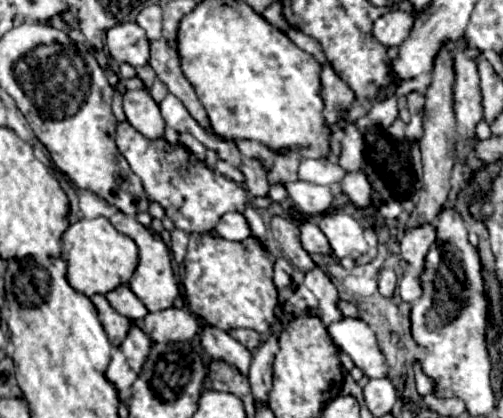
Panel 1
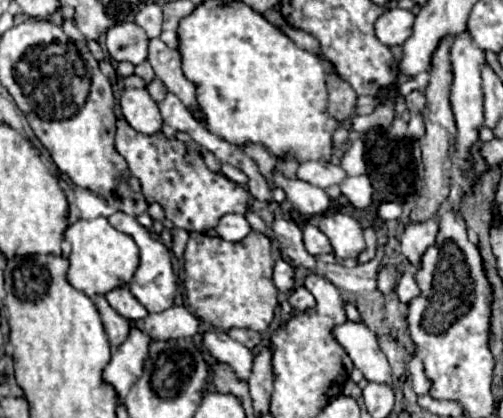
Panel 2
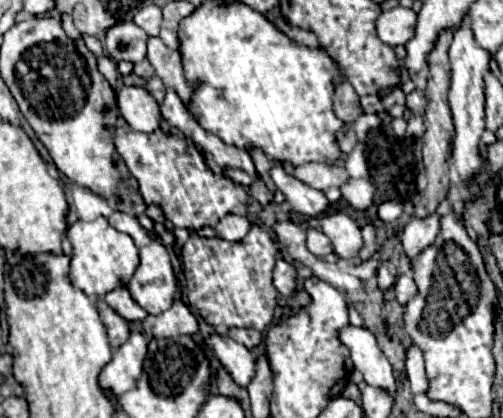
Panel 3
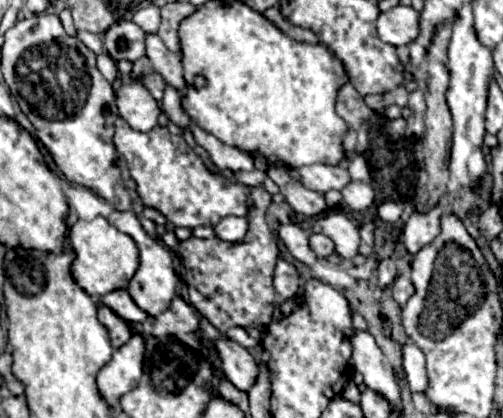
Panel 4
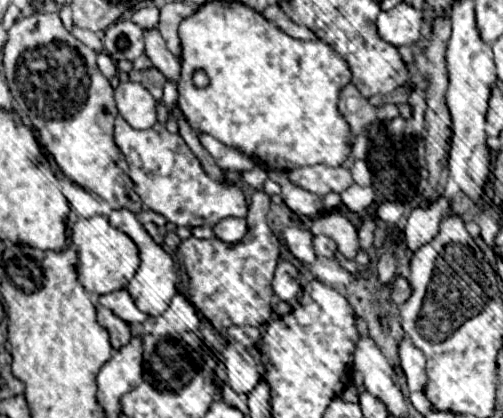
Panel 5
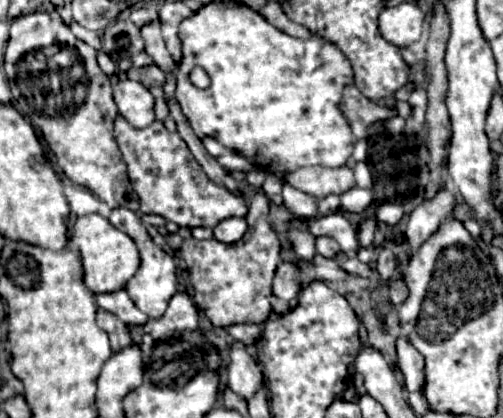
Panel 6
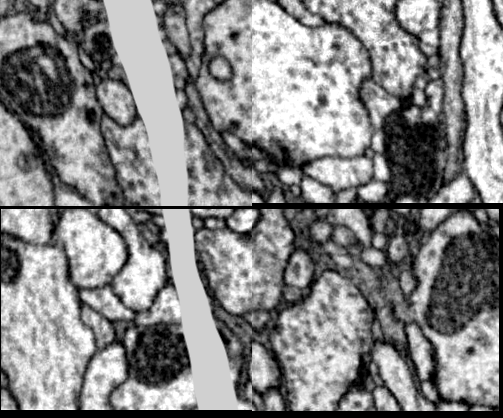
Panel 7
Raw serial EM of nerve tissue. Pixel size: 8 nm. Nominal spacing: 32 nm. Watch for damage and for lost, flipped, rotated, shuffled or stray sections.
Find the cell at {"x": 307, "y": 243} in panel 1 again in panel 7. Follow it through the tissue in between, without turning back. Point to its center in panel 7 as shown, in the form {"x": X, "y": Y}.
{"x": 343, "y": 237}

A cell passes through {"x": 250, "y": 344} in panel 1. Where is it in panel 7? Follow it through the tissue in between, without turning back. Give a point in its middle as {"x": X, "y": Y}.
{"x": 257, "y": 320}

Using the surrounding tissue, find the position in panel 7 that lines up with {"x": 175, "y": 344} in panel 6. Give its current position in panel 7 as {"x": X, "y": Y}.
{"x": 160, "y": 339}

